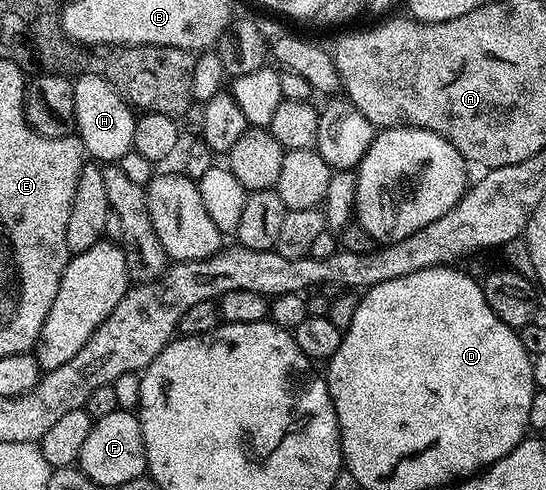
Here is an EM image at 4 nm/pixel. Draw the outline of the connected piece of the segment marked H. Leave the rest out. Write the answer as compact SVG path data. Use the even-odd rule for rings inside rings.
M84 73L73 82L74 130L83 142L84 152L96 164L115 165L121 157L125 157L125 153L133 150L133 129L137 115L108 79L99 73L91 74Z

